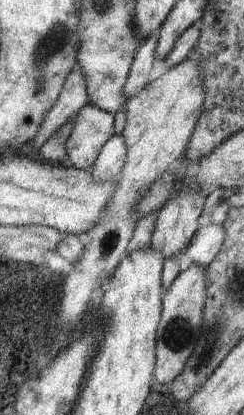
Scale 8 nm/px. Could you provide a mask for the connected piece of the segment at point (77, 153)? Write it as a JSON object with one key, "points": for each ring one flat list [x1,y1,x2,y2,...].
{"points":[[86,104,76,113,65,141,65,155,72,166,90,174,100,148,113,134,113,114]]}

